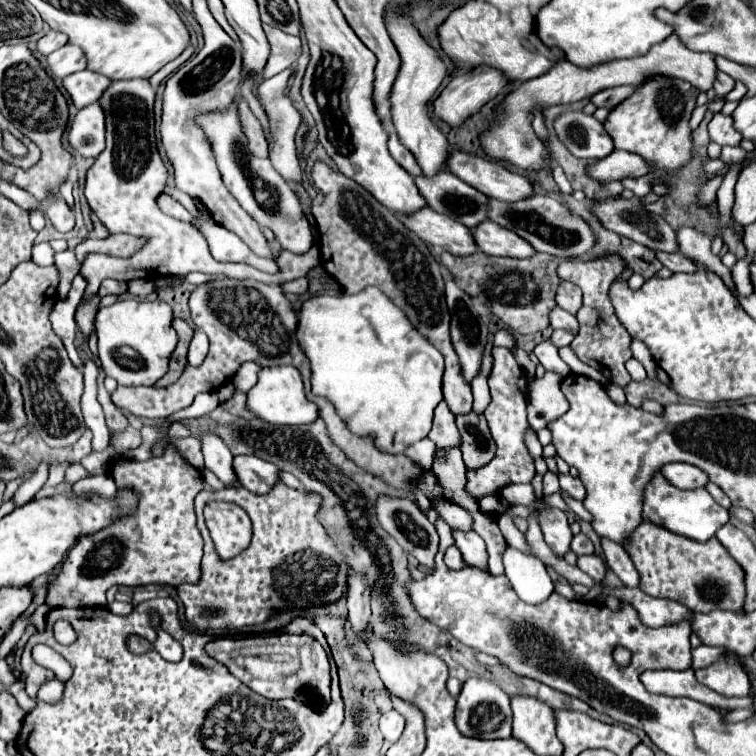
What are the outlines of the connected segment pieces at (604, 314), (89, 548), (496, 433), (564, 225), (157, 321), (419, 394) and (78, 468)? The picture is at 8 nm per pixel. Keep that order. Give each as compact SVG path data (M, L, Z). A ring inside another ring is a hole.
M593 260L593 262L563 262L559 266L561 280L573 282L583 290L583 306L577 314L577 320L581 324L579 336L571 342L571 350L579 356L581 362L601 370L613 384L625 386L629 384L629 372L625 370L625 362L633 358L625 326L615 316L615 308L609 300L609 286L623 272L621 260Z
M167 446L165 452L147 462L119 458L109 466L109 472L119 490L133 490L139 504L135 512L115 518L109 526L95 534L81 536L71 548L67 562L63 564L59 576L49 586L47 606L49 608L83 608L83 606L105 607L106 592L111 586L145 586L145 584L169 584L177 588L179 584L195 584L199 580L199 564L203 556L203 538L195 526L193 500L203 490L203 476L197 468L183 460L175 446Z
M493 348L495 366L489 376L489 388L491 388L491 404L485 410L485 418L491 426L491 436L497 442L497 454L495 458L481 468L467 472L467 484L465 490L475 498L481 500L485 496L499 494L501 488L509 484L529 484L535 476L533 458L529 456L523 432L527 430L527 410L525 410L525 394L527 394L527 376L525 370L517 364L515 356L507 348Z
M537 194L531 200L521 200L519 204L503 204L499 200L491 200L489 220L523 236L529 244L533 244L537 252L547 252L557 258L577 258L589 252L597 242L591 226L549 194Z
M125 300L109 308L101 308L95 318L99 338L99 360L107 376L123 386L149 386L155 384L165 372L171 352L177 344L177 334L171 326L173 312L165 302L151 300Z
M367 286L365 290L361 290L353 296L349 296L349 294L315 294L301 304L297 316L299 316L297 340L311 364L311 392L315 396L325 396L335 406L337 414L343 418L343 422L355 436L371 436L375 442L375 448L379 448L381 452L387 452L387 454L403 454L413 442L427 436L427 432L431 428L431 420L433 420L433 410L443 400L443 394L441 394L443 356L427 342L427 338L419 336L419 332L415 332L415 328L411 328L411 322L403 316L403 312L399 312L399 308L395 308L395 304L391 304L391 300L379 288Z
M73 464L73 466L69 466L69 468L65 470L65 482L71 484L71 486L73 486L77 480L85 478L85 476L89 476L89 472L87 472L81 464Z

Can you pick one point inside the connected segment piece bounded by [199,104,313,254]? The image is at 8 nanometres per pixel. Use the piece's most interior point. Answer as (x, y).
(261, 190)

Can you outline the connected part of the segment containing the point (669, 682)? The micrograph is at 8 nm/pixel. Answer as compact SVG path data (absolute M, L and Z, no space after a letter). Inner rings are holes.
M691 668L689 670L645 670L641 674L641 682L653 694L665 694L673 698L685 696L713 708L735 710L735 698L723 698L717 692L711 692L707 686L699 684Z

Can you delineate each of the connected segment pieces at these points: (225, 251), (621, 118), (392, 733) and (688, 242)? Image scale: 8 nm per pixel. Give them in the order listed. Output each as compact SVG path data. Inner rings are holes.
M201 210L201 218L193 220L193 224L207 236L211 256L217 262L247 262L247 264L263 270L263 272L269 272L269 274L277 272L277 264L273 258L255 256L237 234L211 222L207 210Z
M657 76L649 84L639 86L637 94L631 96L619 108L613 108L605 120L605 128L615 142L615 148L627 150L643 156L653 168L667 174L679 172L685 164L693 160L693 130L689 126L691 114L695 110L699 90L691 84L675 78Z
M389 710L381 716L381 734L385 736L385 740L389 742L397 742L401 732L403 732L405 720L397 710Z
M681 226L679 232L677 232L677 238L679 238L679 250L681 254L685 254L687 258L693 258L701 264L705 264L709 270L717 272L723 282L733 290L733 280L731 280L731 272L721 264L721 258L715 256L711 252L711 244L716 235L705 236L701 232L697 232L695 228L689 228L689 226Z

